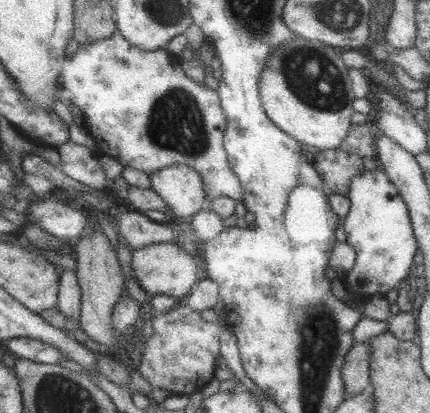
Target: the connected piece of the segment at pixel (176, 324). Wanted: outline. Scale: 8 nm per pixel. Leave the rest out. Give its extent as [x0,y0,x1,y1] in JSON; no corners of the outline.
[139,301,222,395]

